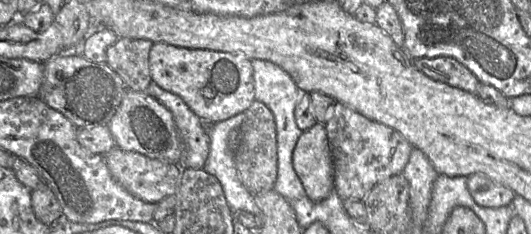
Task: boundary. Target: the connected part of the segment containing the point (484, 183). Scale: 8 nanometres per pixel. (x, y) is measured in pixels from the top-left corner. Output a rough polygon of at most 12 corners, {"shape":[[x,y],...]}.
{"shape":[[484,174],[468,177],[467,188],[482,207],[511,205],[514,192]]}

